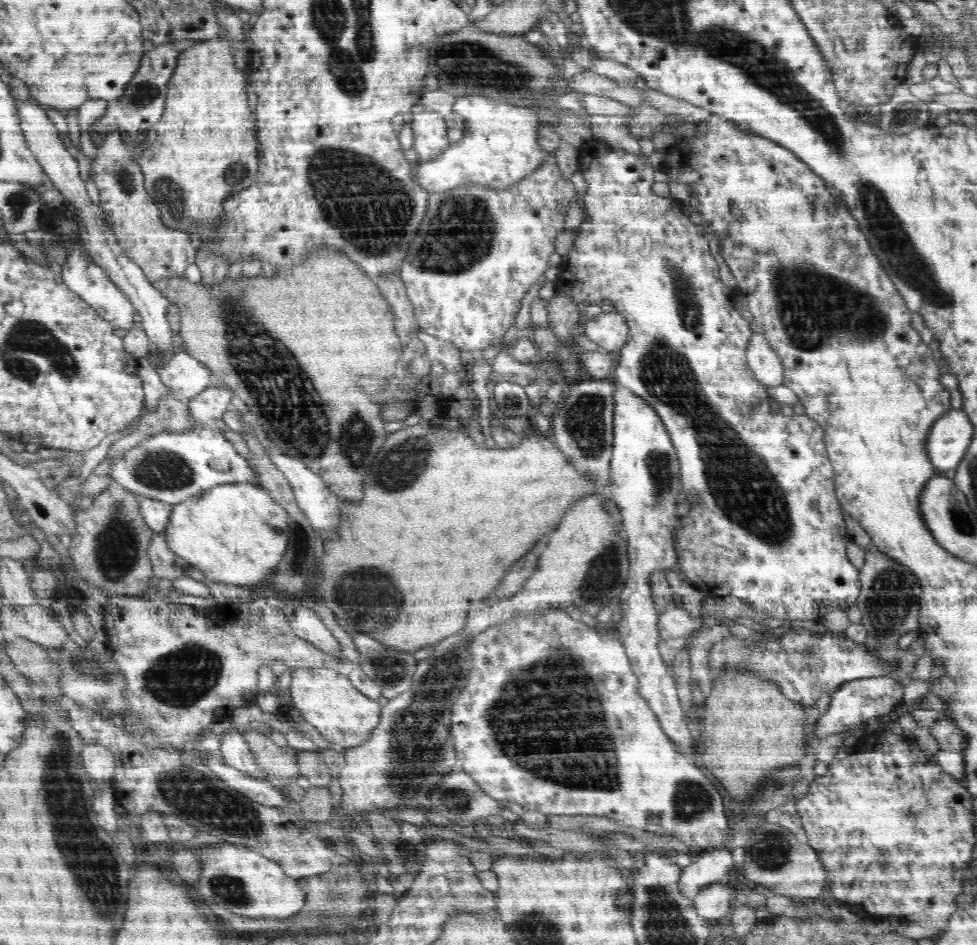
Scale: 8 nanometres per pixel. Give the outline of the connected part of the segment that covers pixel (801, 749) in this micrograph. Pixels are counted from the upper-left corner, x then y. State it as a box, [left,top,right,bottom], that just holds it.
[700,669,807,802]

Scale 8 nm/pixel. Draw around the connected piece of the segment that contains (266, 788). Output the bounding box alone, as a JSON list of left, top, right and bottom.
[206,754,289,806]

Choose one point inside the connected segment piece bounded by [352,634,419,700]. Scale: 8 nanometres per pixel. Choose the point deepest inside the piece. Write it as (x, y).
(393, 669)

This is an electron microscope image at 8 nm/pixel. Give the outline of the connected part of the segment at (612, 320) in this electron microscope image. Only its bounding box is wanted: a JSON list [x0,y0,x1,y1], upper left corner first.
[583,311,629,353]

